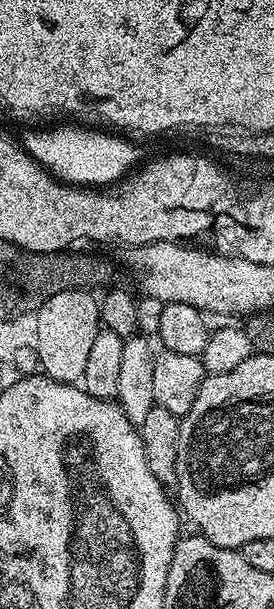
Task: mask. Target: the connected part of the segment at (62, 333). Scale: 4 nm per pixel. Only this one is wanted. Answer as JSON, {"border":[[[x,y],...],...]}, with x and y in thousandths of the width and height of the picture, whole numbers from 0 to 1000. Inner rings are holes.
{"border":[[[307,475],[219,478],[190,484],[131,516],[131,578],[150,611],[237,632],[296,627],[336,562],[365,539],[365,494],[339,479]]]}

